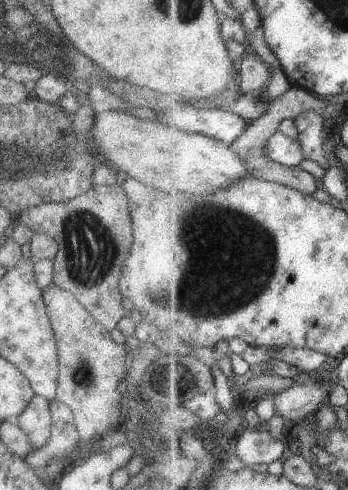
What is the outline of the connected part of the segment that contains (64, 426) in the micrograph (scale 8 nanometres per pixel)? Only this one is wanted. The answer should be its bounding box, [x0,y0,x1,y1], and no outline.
[23,398,79,468]

